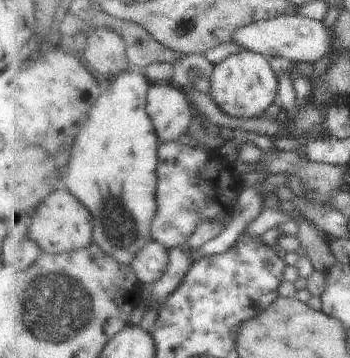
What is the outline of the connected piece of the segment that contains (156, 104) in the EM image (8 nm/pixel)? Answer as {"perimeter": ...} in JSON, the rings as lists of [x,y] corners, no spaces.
{"perimeter":[[[172,81],[153,82],[149,91],[149,114],[156,123],[162,144],[179,142],[193,123],[192,103],[187,92]]]}

